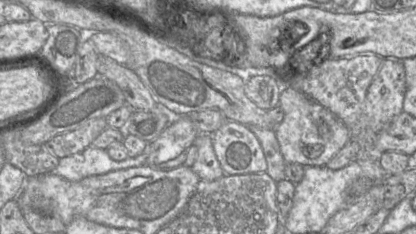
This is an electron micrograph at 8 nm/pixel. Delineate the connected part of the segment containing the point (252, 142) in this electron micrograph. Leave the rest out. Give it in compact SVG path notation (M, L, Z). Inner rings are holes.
M227 120L212 134L213 147L225 175L265 173L261 144L248 126Z

